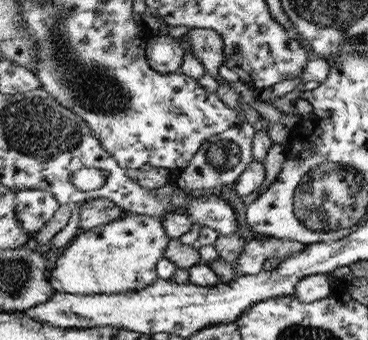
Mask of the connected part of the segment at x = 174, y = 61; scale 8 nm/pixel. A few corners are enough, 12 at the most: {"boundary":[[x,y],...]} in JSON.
{"boundary":[[158,34],[147,44],[147,61],[158,73],[179,72],[179,39]]}

